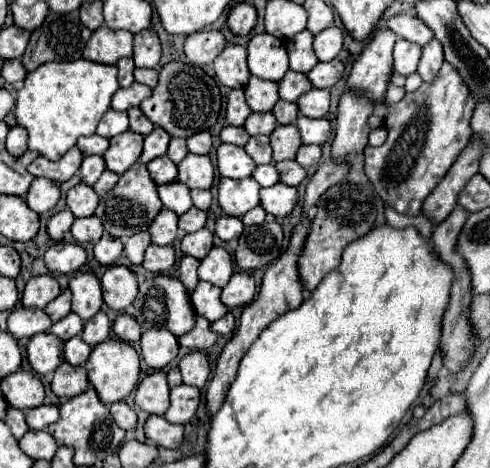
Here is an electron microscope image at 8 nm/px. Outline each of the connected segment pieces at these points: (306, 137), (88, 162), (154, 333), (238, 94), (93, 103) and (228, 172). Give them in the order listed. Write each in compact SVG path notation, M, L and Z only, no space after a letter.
M298 117L296 119L296 127L302 135L302 141L306 145L316 143L316 145L324 145L332 133L328 119L308 119L308 117Z
M88 155L84 157L82 161L82 167L80 167L80 177L86 185L94 185L98 181L98 177L102 175L102 171L106 169L106 163L100 155Z
M150 329L142 333L142 357L148 367L162 369L178 355L178 339L166 329Z
M234 89L228 95L228 107L226 107L228 125L242 125L248 119L250 113L252 113L252 109L248 107L248 103L244 99L244 91L242 89Z
M88 59L52 61L28 73L22 89L18 89L14 111L16 121L28 129L28 149L58 161L76 145L78 137L92 135L120 87L116 73L116 65L100 65Z
M222 143L216 153L218 153L218 171L222 177L246 179L256 169L256 163L244 151L244 147Z

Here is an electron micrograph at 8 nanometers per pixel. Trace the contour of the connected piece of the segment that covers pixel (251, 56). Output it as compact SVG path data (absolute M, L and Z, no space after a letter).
M268 33L254 35L248 43L248 67L252 75L278 83L288 71L288 53L284 43Z

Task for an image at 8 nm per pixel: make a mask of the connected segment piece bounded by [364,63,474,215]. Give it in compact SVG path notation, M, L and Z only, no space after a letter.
M444 63L436 75L436 81L422 83L414 93L406 93L402 101L388 105L386 101L380 101L380 105L386 109L384 113L384 125L388 129L388 139L380 147L366 147L364 149L364 171L374 187L374 191L382 197L384 205L392 207L394 211L402 215L420 215L424 199L432 193L432 189L442 181L442 177L448 173L460 151L468 145L472 137L470 129L470 117L474 111L474 99L460 79L458 71Z

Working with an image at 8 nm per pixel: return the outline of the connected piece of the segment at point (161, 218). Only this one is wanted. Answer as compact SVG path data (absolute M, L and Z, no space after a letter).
M162 209L154 223L150 225L150 235L152 235L152 243L156 245L172 245L172 241L176 239L176 227L178 223L178 215L174 211L168 211L168 209Z

